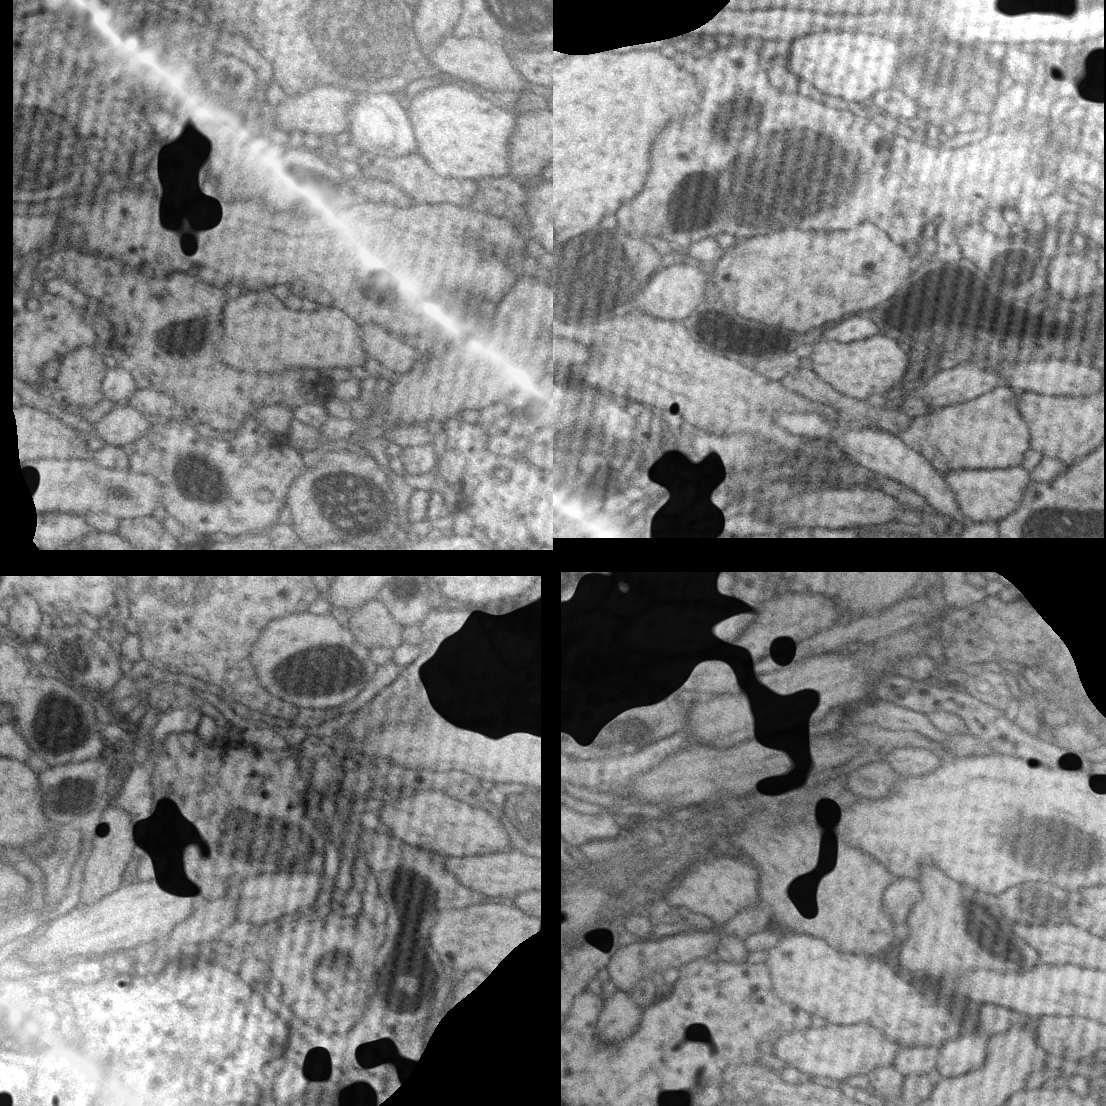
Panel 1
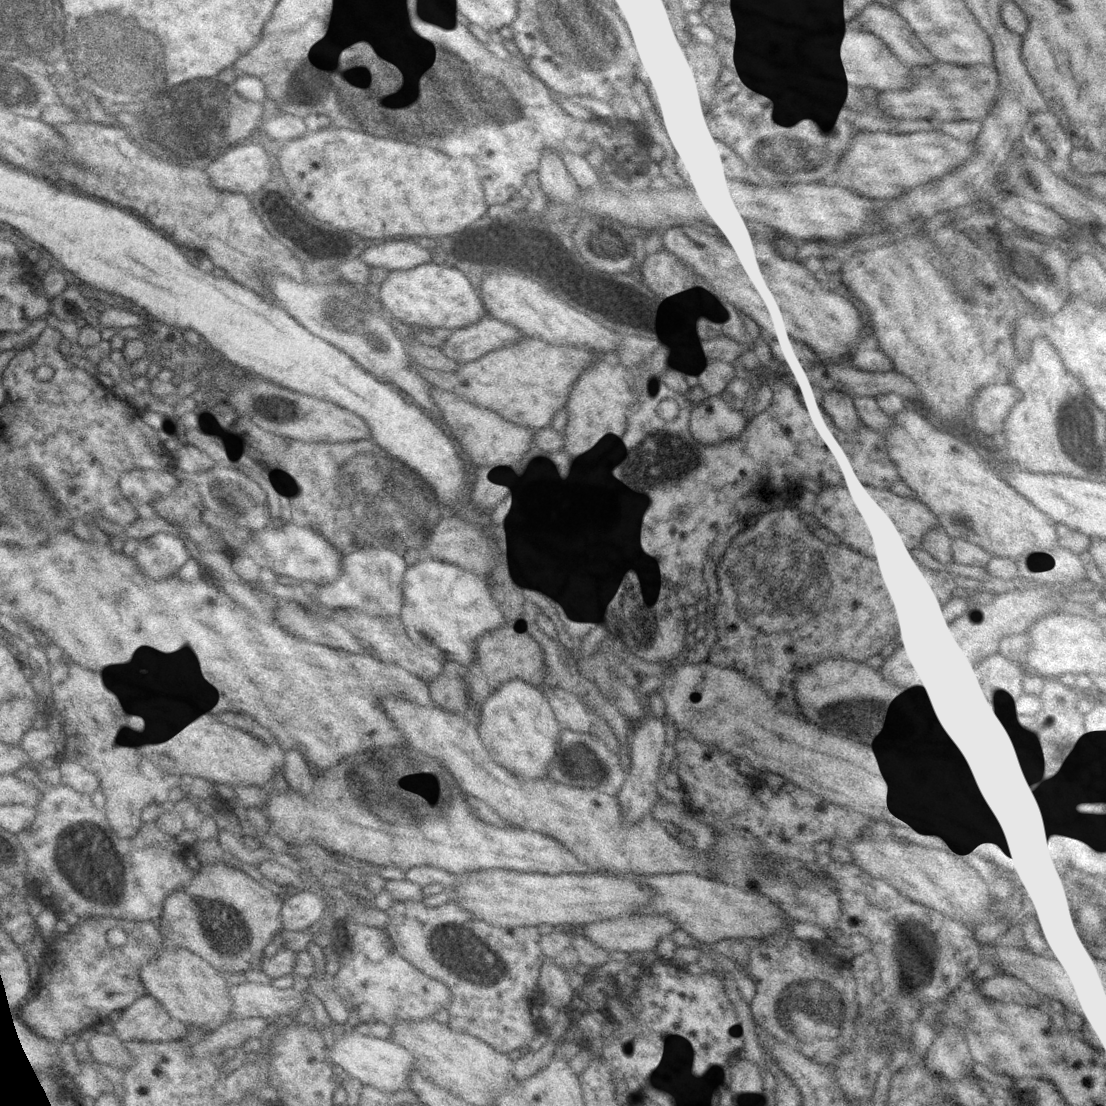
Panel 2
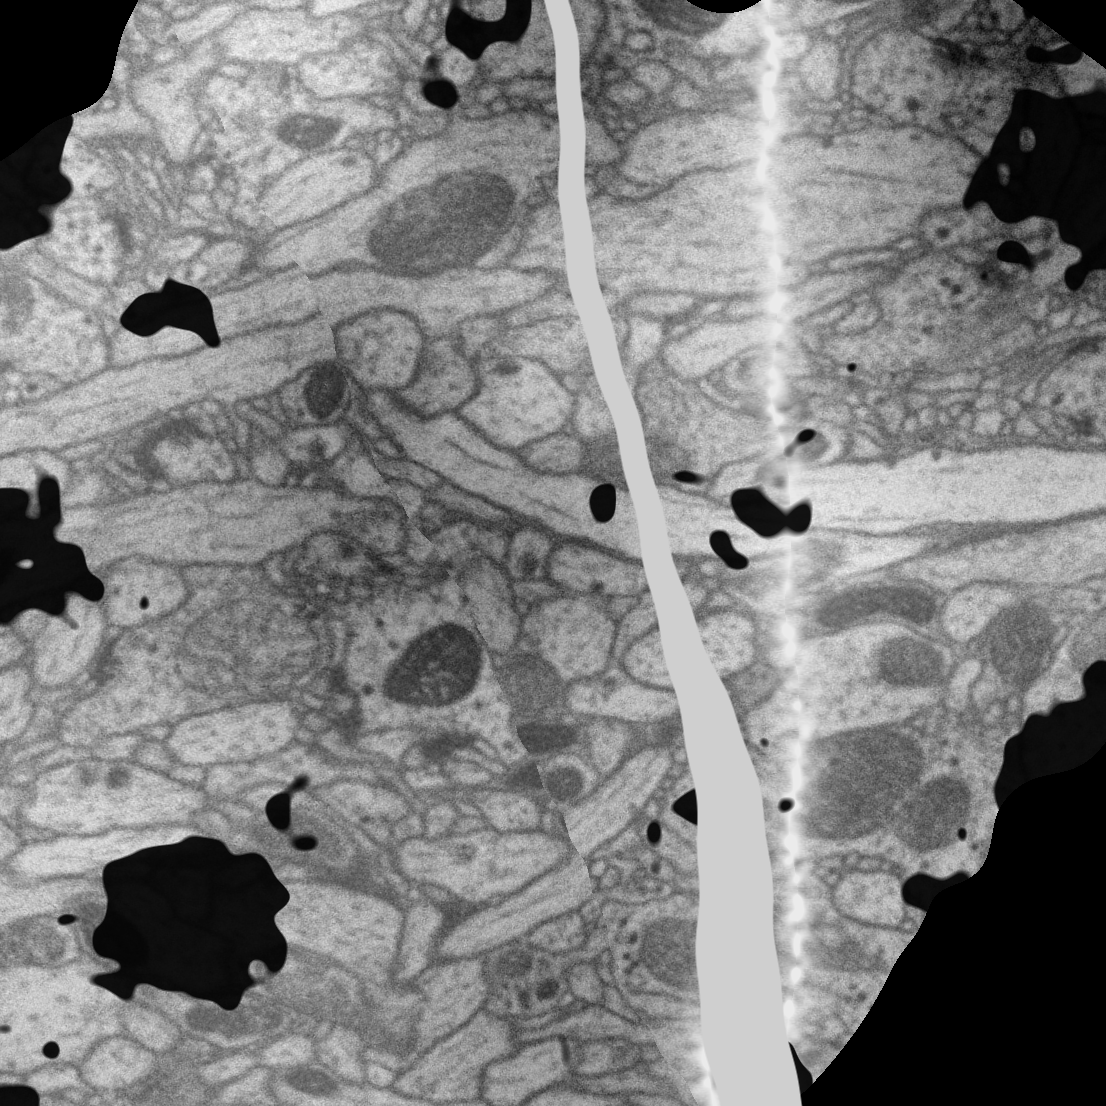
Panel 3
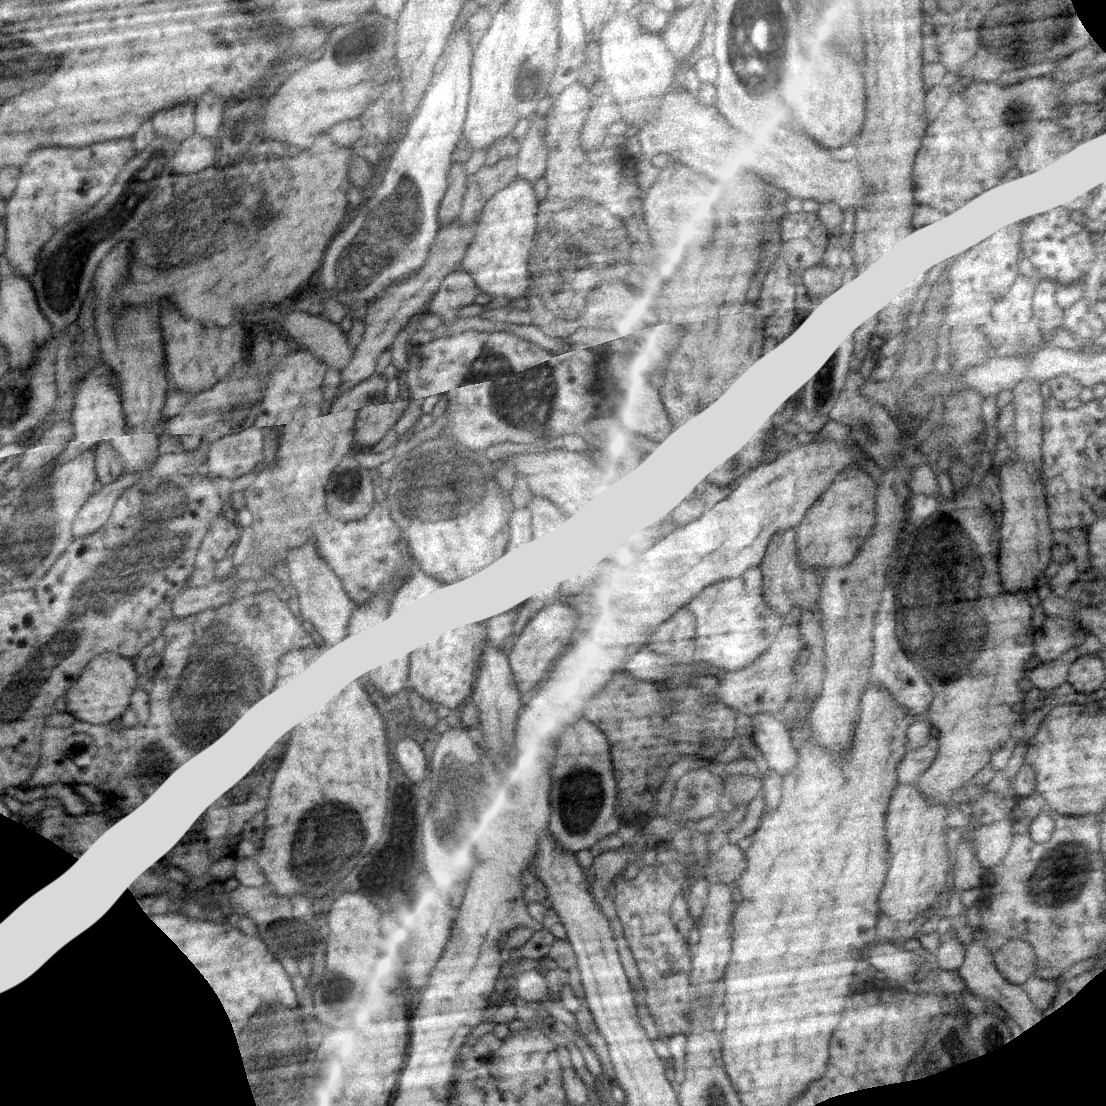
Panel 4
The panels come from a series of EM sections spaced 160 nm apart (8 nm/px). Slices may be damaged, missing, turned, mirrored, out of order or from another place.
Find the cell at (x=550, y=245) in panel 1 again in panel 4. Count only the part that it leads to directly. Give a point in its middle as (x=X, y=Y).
(x=840, y=523)

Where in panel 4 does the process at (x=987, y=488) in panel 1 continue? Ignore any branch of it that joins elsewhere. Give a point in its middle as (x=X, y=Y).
(x=544, y=639)

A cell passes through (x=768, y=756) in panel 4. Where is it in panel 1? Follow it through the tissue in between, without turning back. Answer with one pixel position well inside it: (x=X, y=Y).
(x=378, y=125)

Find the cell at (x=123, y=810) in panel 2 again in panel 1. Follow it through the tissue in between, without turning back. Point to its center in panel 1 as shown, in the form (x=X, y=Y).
(x=167, y=333)

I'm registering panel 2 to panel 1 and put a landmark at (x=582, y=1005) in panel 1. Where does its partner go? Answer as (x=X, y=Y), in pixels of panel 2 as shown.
(x=669, y=409)

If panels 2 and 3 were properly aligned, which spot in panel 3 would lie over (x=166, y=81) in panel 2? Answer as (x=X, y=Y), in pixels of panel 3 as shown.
(x=1069, y=656)

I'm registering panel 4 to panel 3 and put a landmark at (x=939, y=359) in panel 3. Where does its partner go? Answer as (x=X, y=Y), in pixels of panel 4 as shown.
(x=609, y=961)

